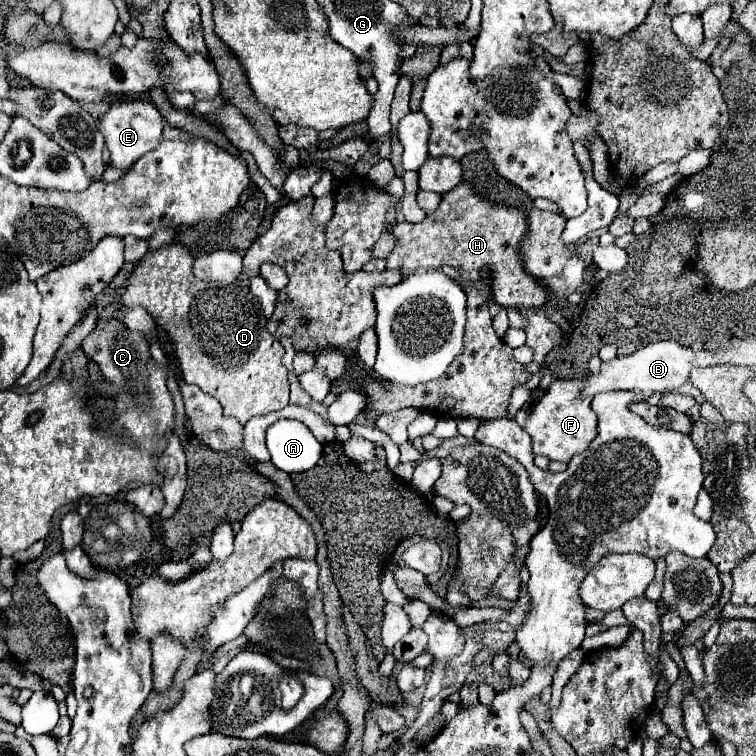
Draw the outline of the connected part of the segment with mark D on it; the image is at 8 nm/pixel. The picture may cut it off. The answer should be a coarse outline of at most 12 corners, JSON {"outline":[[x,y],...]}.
{"outline":[[145,254],[123,304],[185,382],[245,424],[289,404],[285,348],[249,288]]}

